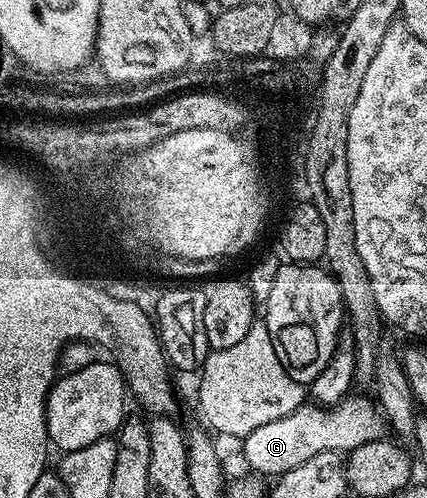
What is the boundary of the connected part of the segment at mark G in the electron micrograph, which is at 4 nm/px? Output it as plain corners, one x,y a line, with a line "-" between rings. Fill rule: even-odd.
349,396
341,399
336,406
327,408
319,404
305,404
293,414
282,416
282,420
270,420
270,424
262,424
262,428
254,428
254,432
242,438
245,464
257,475
279,476
331,450
349,452
368,441
383,439
386,419
377,403
369,398

